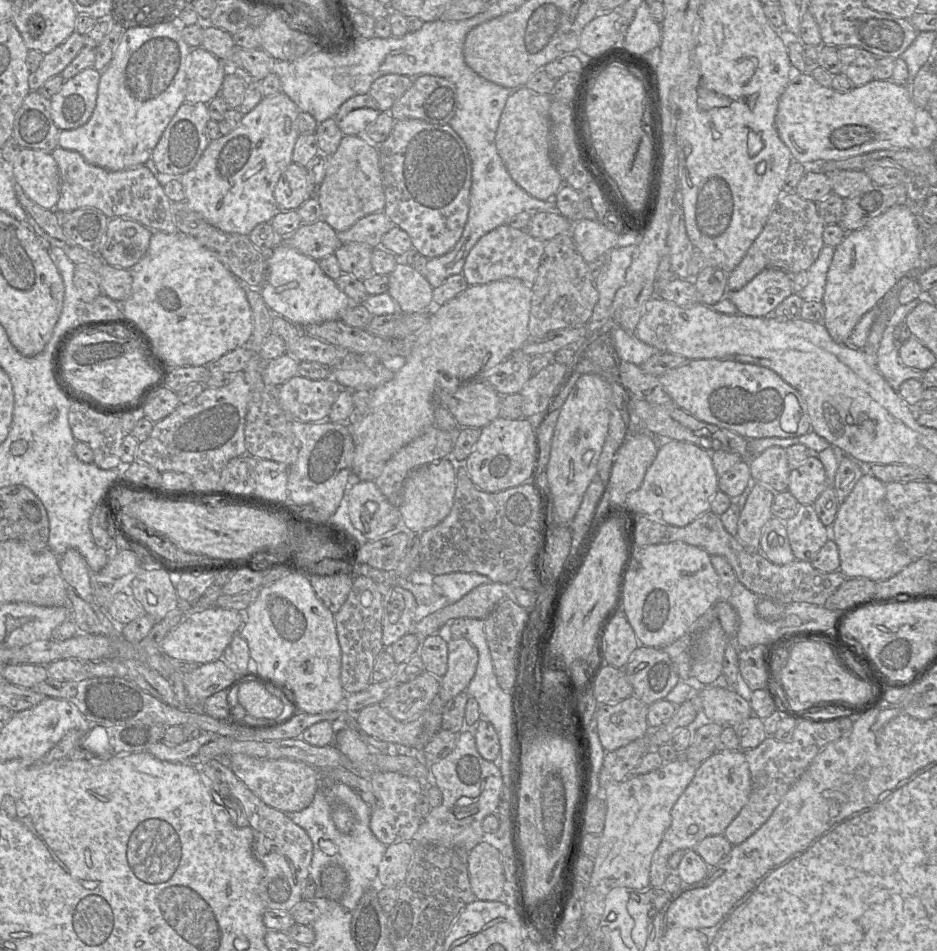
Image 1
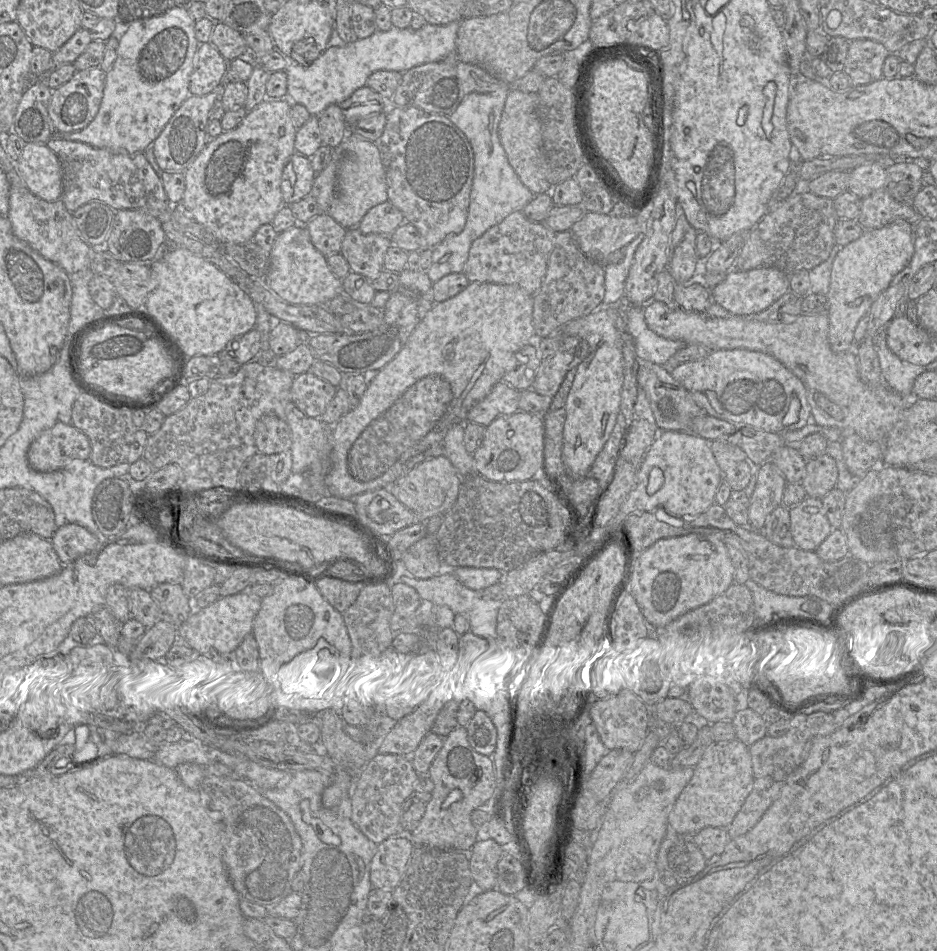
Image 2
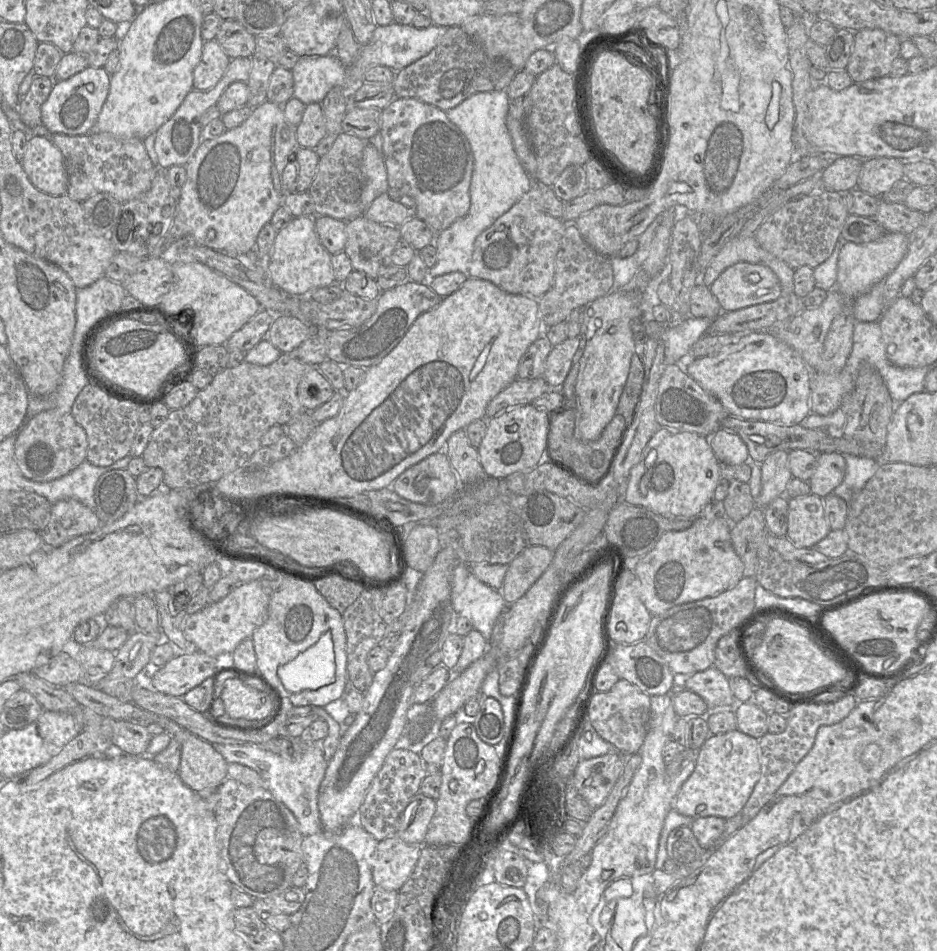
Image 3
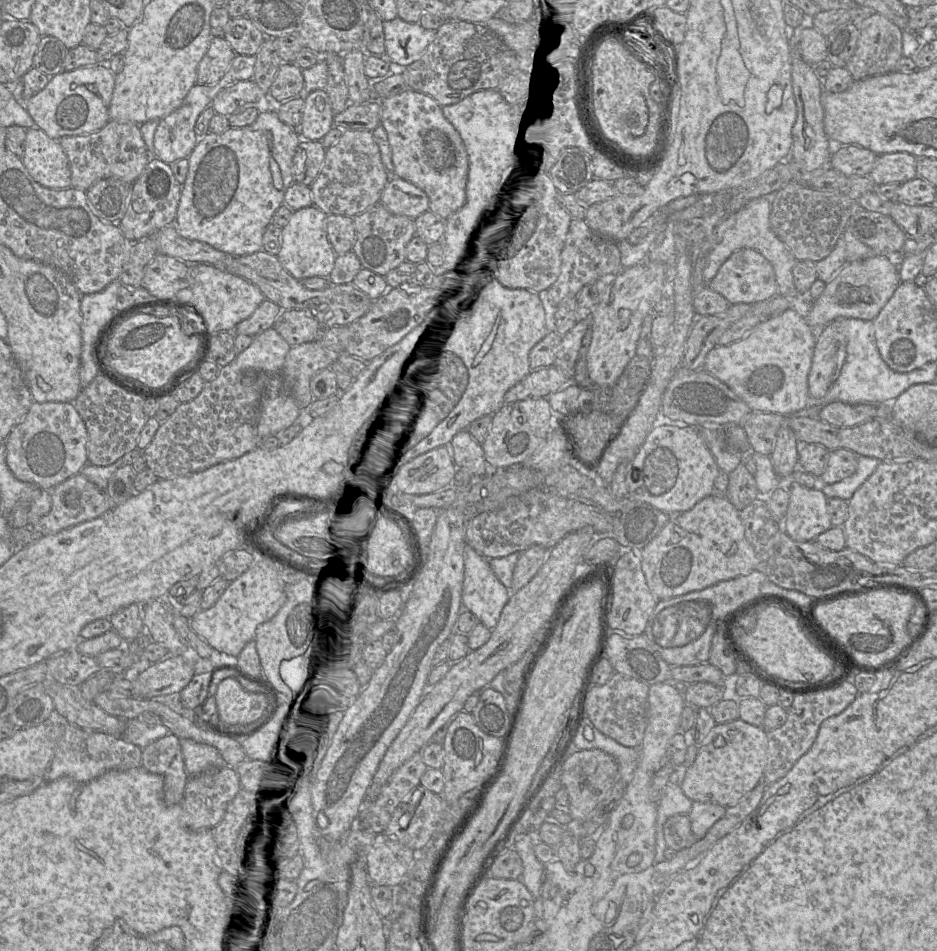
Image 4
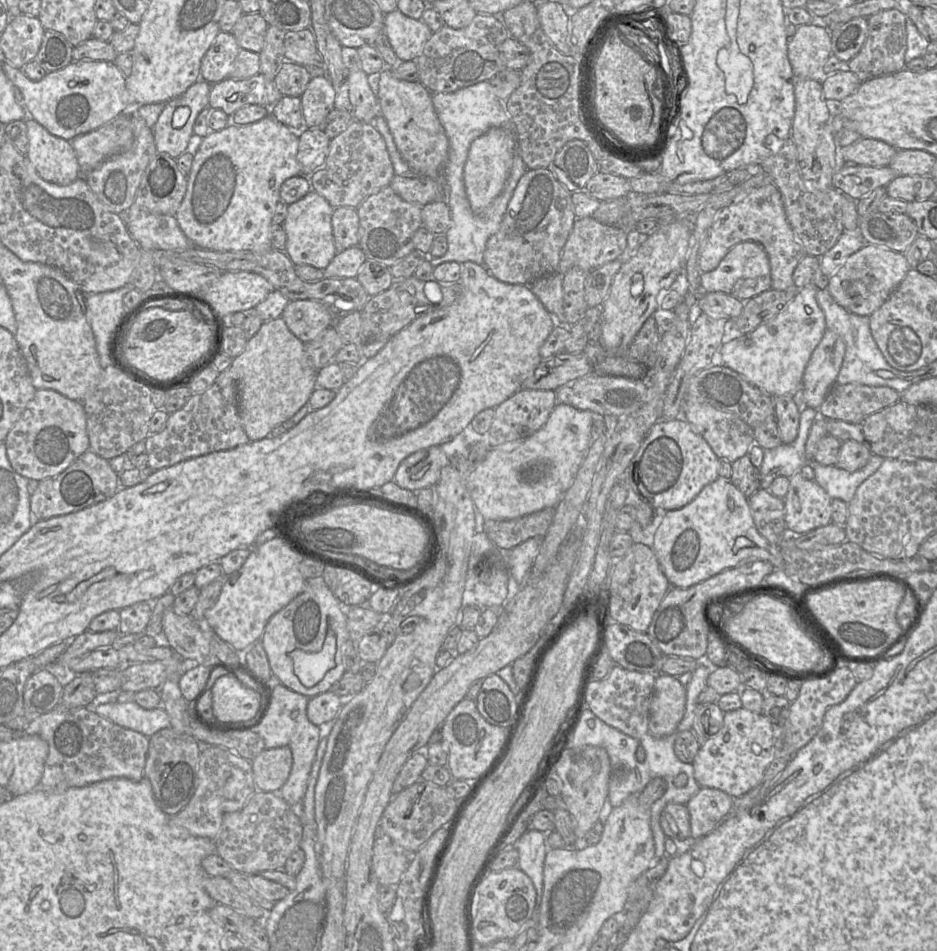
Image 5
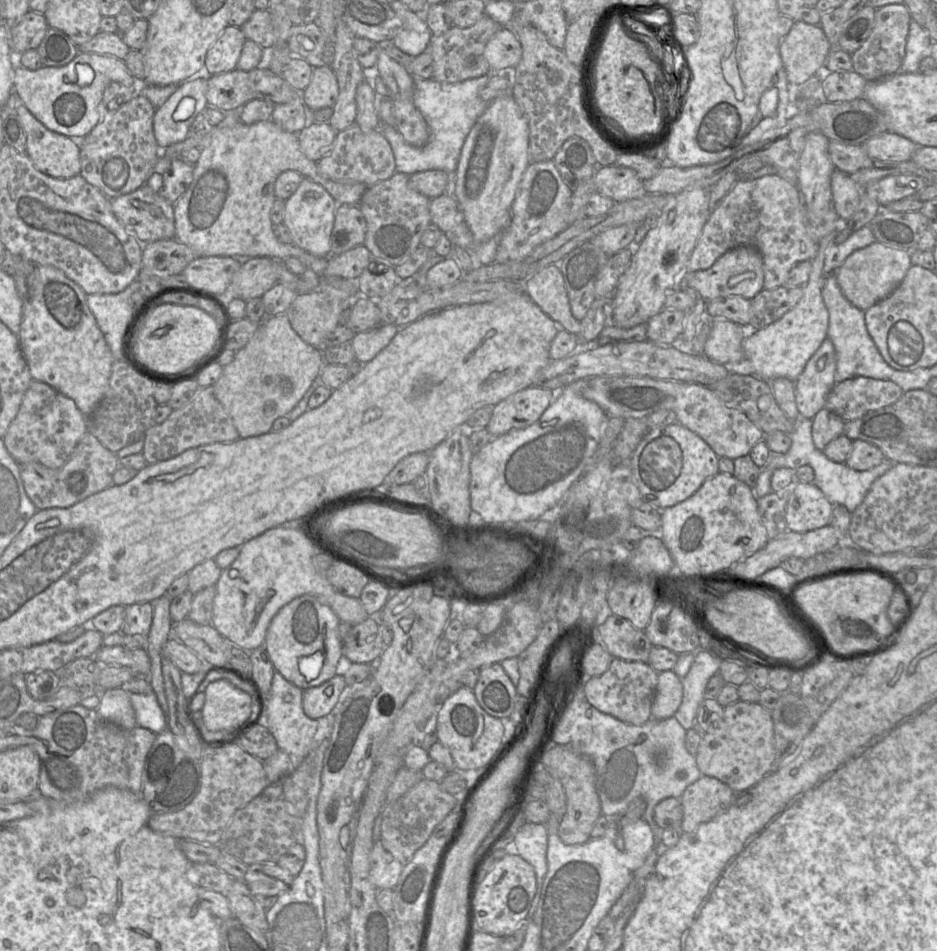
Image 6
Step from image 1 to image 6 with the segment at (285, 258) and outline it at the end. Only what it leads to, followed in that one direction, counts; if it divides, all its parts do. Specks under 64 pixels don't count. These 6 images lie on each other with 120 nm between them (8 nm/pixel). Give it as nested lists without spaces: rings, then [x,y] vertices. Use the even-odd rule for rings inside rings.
[[[304,177],[294,194],[285,201],[283,224],[289,229],[293,244],[317,257],[331,255],[331,235],[339,204],[320,184]]]

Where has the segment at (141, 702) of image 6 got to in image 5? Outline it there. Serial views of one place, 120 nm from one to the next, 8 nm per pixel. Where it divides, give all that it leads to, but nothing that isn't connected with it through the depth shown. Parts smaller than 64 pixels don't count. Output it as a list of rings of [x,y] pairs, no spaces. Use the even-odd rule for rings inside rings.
[[[103,698],[95,707],[95,712],[121,727],[139,732],[148,738],[171,726],[169,716],[162,706],[144,709],[134,700],[117,702],[111,698]]]

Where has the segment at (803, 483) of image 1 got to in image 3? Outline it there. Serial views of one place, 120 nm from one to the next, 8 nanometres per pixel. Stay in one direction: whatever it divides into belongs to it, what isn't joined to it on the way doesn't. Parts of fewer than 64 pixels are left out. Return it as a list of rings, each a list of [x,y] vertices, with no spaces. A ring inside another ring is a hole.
[[[840,452],[819,453],[816,470],[808,480],[812,494],[824,498],[839,486],[846,473],[846,460]]]

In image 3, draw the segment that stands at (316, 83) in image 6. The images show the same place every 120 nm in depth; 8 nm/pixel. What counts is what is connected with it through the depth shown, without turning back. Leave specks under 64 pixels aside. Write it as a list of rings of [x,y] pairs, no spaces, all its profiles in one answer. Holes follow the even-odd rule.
[[[321,103],[307,104],[302,120],[296,127],[298,146],[315,149],[320,140],[326,135],[328,135],[328,133]]]

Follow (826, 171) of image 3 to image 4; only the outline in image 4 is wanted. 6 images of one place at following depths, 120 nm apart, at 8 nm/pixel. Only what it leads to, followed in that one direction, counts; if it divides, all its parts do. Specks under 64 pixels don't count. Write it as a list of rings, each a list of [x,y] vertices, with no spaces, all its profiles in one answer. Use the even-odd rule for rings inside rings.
[[[846,145],[831,156],[830,167],[848,176],[865,176],[870,174],[877,156],[869,149]]]

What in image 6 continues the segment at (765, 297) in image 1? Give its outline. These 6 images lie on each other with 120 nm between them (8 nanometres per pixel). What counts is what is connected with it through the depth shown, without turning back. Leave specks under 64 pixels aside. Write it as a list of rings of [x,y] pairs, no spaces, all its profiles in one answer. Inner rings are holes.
[[[738,246],[725,252],[708,269],[692,273],[684,273],[679,278],[679,284],[694,289],[706,301],[728,296],[742,296],[753,299],[763,290],[764,272],[761,253],[752,246]]]

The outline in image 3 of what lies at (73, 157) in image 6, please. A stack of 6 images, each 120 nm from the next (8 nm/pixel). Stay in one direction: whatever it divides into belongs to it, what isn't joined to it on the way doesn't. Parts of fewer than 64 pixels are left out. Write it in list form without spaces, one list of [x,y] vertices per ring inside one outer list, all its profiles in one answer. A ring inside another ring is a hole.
[[[42,136],[29,137],[21,164],[38,190],[52,196],[67,194],[63,155],[49,139]]]

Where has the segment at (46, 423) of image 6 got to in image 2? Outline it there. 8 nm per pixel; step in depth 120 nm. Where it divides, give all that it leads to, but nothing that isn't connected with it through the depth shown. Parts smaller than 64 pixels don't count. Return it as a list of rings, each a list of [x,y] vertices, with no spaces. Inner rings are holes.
[[[58,422],[33,440],[27,459],[32,469],[53,472],[72,460],[88,460],[90,454],[88,437],[72,424]]]

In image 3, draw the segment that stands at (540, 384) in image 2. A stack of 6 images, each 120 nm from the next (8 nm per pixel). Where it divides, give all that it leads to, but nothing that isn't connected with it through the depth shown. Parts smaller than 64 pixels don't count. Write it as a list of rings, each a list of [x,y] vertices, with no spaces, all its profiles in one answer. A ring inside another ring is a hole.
[[[580,335],[567,338],[562,343],[553,347],[549,353],[543,378],[551,388],[562,387],[571,367],[572,359],[579,347]]]

